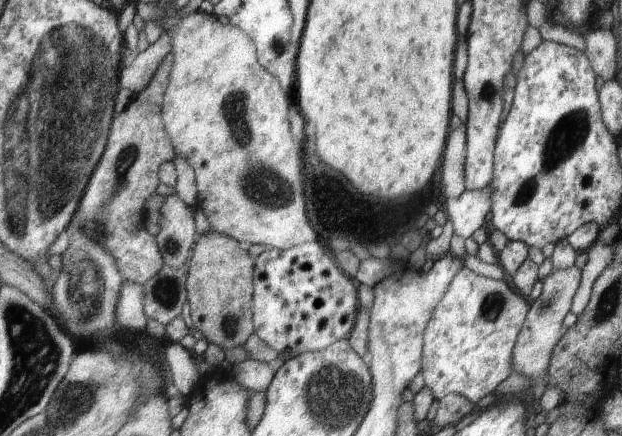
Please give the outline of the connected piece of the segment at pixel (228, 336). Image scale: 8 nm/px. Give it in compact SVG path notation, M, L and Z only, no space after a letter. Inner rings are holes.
M209 231L196 241L187 275L191 319L208 343L220 349L244 346L254 333L252 325L252 259L234 238Z

